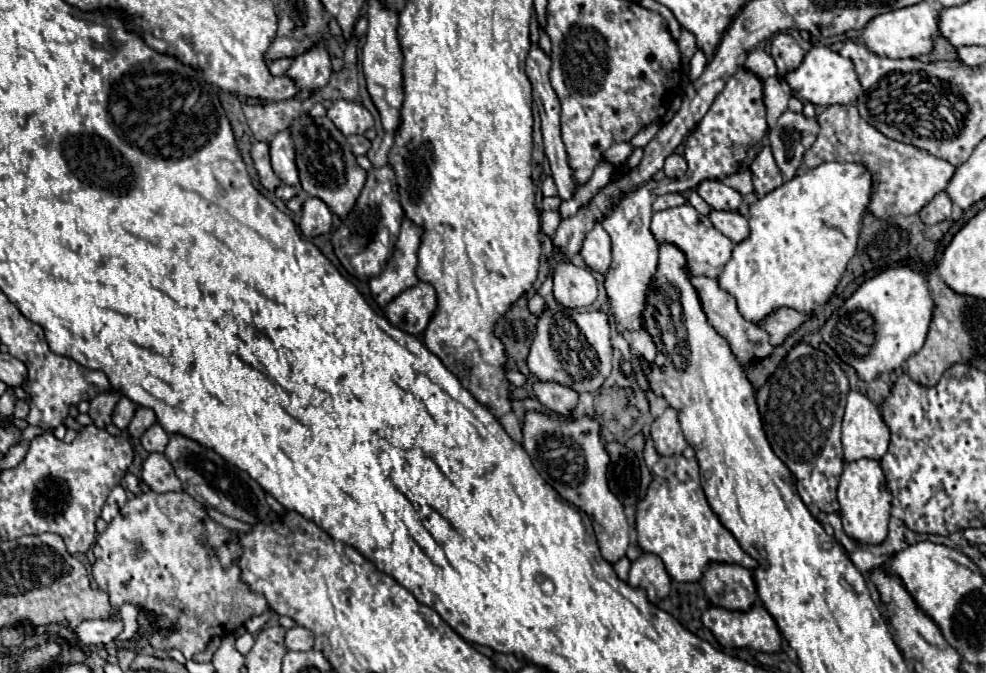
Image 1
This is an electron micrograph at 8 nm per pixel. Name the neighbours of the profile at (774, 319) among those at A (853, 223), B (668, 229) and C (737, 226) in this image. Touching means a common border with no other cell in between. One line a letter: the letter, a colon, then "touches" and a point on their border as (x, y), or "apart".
A: touches (785, 307)
B: apart
C: apart

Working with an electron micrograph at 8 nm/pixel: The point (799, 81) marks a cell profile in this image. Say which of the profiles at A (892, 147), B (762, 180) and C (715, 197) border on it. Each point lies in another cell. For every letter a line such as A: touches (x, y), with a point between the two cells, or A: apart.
A: touches (840, 103)
B: apart
C: apart

